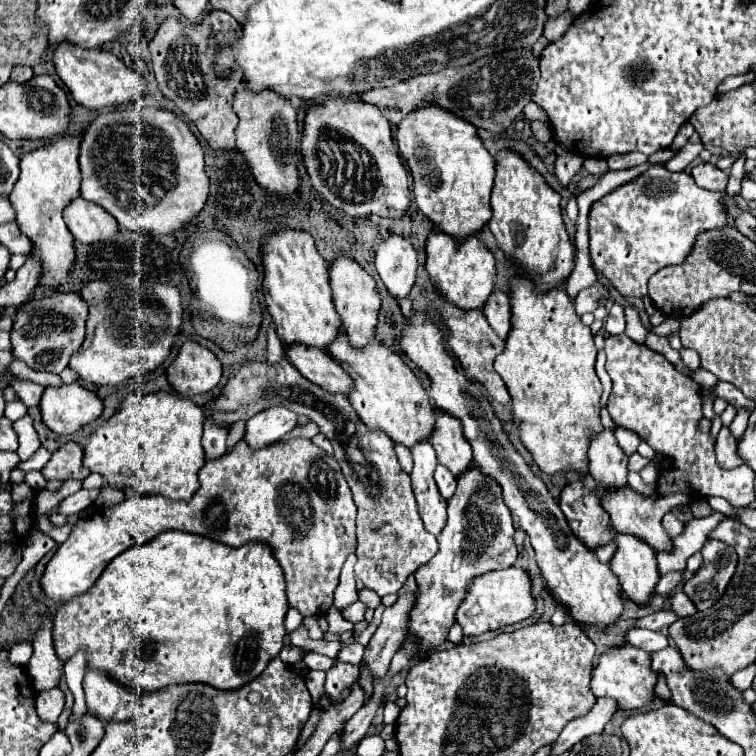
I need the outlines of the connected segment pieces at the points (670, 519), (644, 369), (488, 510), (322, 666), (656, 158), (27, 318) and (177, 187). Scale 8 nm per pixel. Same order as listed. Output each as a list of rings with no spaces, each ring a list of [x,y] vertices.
[[[671,512],[669,514],[665,514],[663,516],[663,528],[665,528],[665,532],[669,534],[669,538],[675,538],[675,536],[679,536],[681,532],[683,532],[683,528],[685,528],[685,524],[683,522],[679,522]]]
[[[629,336],[605,338],[607,372],[613,380],[613,390],[607,402],[607,410],[615,426],[637,432],[655,452],[671,456],[673,468],[665,470],[659,478],[659,496],[671,492],[697,490],[703,496],[721,496],[731,506],[749,506],[755,500],[755,474],[749,466],[735,470],[723,470],[717,466],[713,438],[695,430],[703,418],[701,410],[701,386],[689,376],[683,376],[675,366],[659,352],[645,344],[633,342]]]
[[[469,466],[469,470],[457,476],[457,490],[449,498],[447,524],[437,536],[439,552],[415,572],[417,602],[411,610],[409,632],[421,638],[421,646],[425,646],[421,652],[433,650],[447,640],[447,632],[455,624],[455,610],[465,598],[471,578],[515,564],[517,548],[513,532],[513,518],[503,502],[499,482],[485,476],[479,466]]]
[[[307,652],[305,658],[303,658],[303,662],[305,662],[305,666],[307,666],[309,670],[329,670],[335,660],[327,658],[327,656],[323,656],[323,654],[317,654],[317,652]]]
[[[665,148],[665,150],[659,150],[659,152],[651,154],[647,162],[649,162],[649,164],[663,164],[663,162],[671,160],[673,156],[677,156],[677,150],[671,150],[671,148]]]
[[[57,292],[45,298],[31,298],[23,302],[13,318],[11,328],[11,350],[13,356],[25,362],[29,368],[37,372],[53,372],[59,374],[67,368],[69,358],[77,346],[81,346],[85,336],[85,318],[87,306],[79,294],[63,294]]]
[[[129,106],[125,110],[99,114],[83,134],[81,142],[81,196],[103,206],[121,228],[151,230],[169,234],[191,222],[205,206],[209,194],[209,178],[205,174],[203,148],[189,124],[167,108]]]

